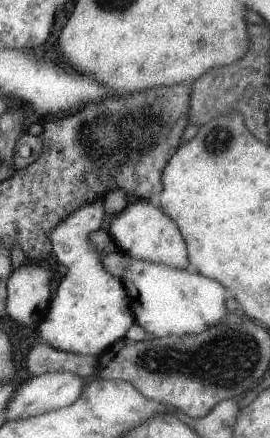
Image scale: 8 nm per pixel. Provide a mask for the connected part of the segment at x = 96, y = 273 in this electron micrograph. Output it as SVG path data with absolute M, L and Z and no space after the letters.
M104 196L83 203L73 213L65 215L51 231L49 243L57 262L64 263L67 273L55 289L44 318L36 325L38 335L49 347L79 356L99 356L115 341L125 338L125 333L134 325L121 281L109 275L99 261L93 243L87 239L89 233L104 227Z

